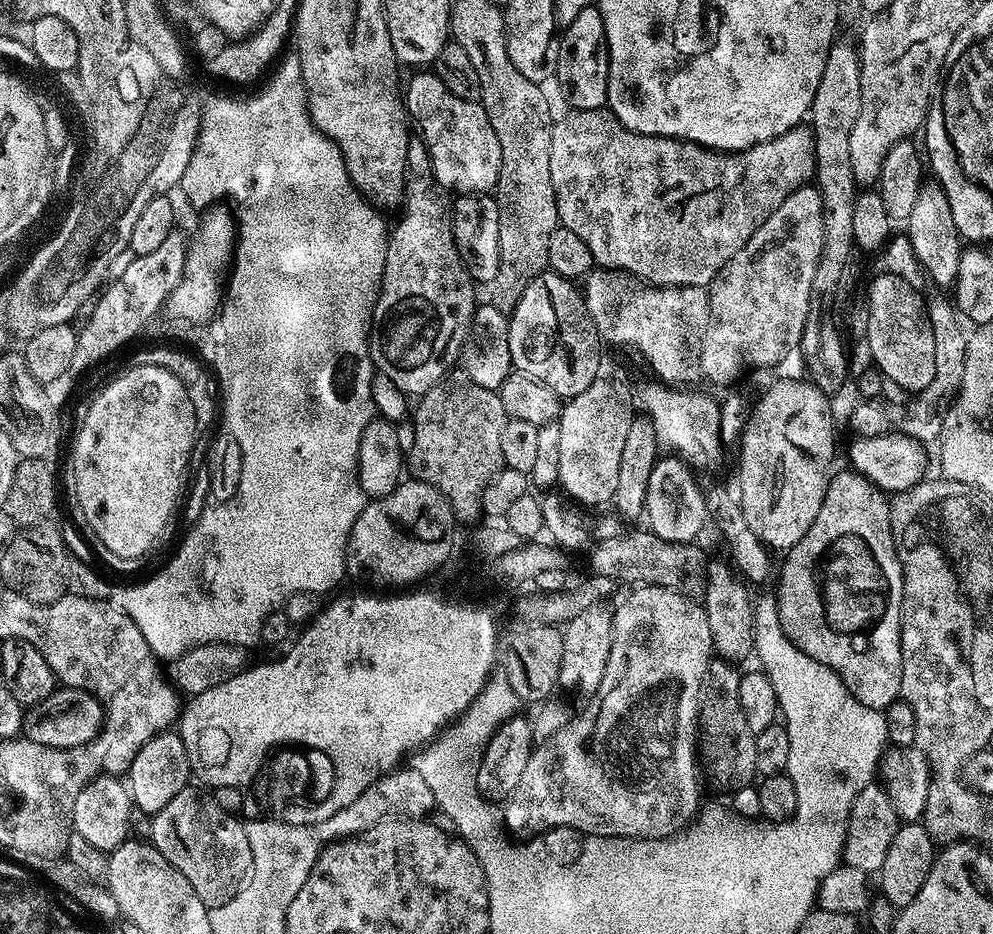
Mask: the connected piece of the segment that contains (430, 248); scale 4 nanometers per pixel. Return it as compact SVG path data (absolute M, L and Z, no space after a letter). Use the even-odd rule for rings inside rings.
M409 139L406 154L404 209L399 213L400 221L394 224L388 238L384 273L380 291L376 293L376 305L372 307L370 329L373 369L379 375L390 378L390 382L394 382L394 386L398 386L398 390L402 390L409 398L426 395L434 385L441 383L447 377L444 375L455 364L457 367L476 313L478 288L472 277L468 275L468 271L464 269L452 233L453 203L453 197L448 189L438 182L438 178L434 178L430 154L423 139Z

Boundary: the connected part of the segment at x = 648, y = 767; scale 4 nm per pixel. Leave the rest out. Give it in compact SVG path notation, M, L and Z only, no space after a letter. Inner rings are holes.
M653 584L647 586L636 586L631 589L632 592L620 605L615 605L612 613L612 645L610 646L610 662L606 662L606 674L602 674L602 682L598 686L598 690L587 701L588 704L580 713L576 712L571 717L568 724L562 726L560 730L550 737L544 744L536 744L530 754L530 762L526 762L526 770L522 773L522 779L519 780L518 786L514 786L510 799L507 801L504 812L504 824L509 833L515 832L532 832L528 834L543 834L549 828L554 826L570 826L574 830L584 833L585 837L589 836L617 836L623 840L667 840L670 836L675 836L677 832L681 831L693 819L692 812L688 808L680 808L684 804L684 799L687 796L692 796L696 792L696 764L698 768L698 721L700 718L700 706L702 703L702 689L704 686L704 676L708 672L708 662L713 659L714 649L712 647L712 639L710 638L710 626L706 622L706 614L703 607L699 603L687 600L682 594L678 594L669 588L659 588Z

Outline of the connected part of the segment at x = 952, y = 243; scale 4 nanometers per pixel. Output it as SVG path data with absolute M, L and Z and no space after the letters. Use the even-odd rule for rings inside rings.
M935 182L921 183L916 189L916 197L914 198L914 210L910 210L910 218L906 221L906 235L910 240L910 244L914 248L914 254L923 268L924 275L932 284L936 283L937 289L951 289L956 282L958 274L958 262L962 251L962 237L960 232L954 226L954 214L950 214L950 204L940 185Z

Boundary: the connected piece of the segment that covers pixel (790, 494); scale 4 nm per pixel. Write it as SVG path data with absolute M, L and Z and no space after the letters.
M780 380L765 390L753 412L751 409L743 433L738 440L738 447L740 446L740 492L738 491L738 499L742 506L742 514L746 518L750 530L754 530L754 534L769 550L777 550L776 548L787 550L795 546L802 538L802 534L806 534L806 530L810 530L814 518L818 518L818 510L822 510L822 498L826 494L830 479L828 467L832 464L832 436L828 433L828 404L824 400L827 400L825 393L811 382L803 384L800 380Z

